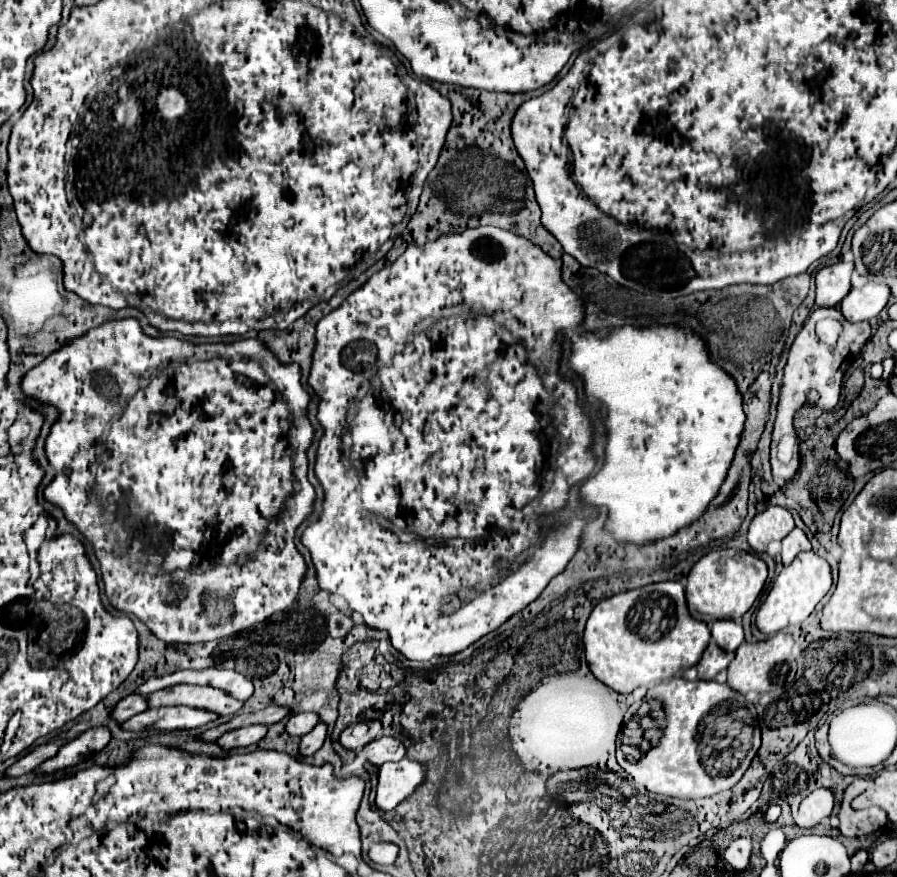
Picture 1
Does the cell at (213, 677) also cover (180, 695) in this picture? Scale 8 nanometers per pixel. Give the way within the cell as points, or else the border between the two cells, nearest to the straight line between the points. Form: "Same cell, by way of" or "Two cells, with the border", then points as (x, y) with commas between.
Two cells, with the border (146, 697), (159, 690), (181, 684), (190, 684), (218, 688), (220, 691), (225, 691), (229, 696), (244, 703)

